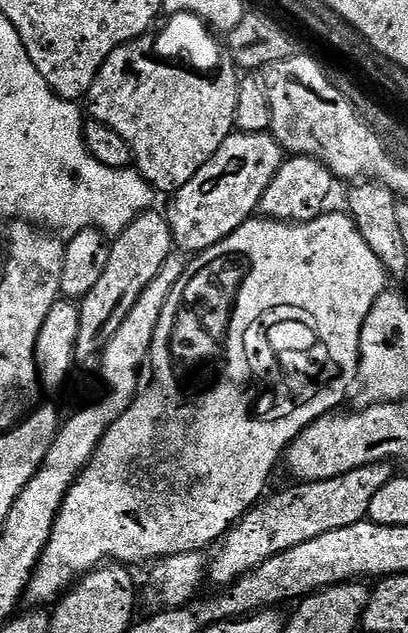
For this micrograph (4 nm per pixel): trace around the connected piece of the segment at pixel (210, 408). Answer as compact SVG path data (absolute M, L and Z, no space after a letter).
M331 211L306 223L280 223L277 219L251 218L239 225L235 233L186 262L183 277L175 281L175 289L171 289L167 305L163 305L163 313L159 313L159 325L153 338L149 386L113 422L111 429L107 429L93 456L89 458L89 463L81 470L81 474L65 495L63 505L55 517L51 537L43 549L41 560L37 562L37 568L29 578L29 584L25 587L23 599L26 604L29 602L30 608L44 608L44 603L56 604L77 580L106 561L134 565L133 563L145 563L148 559L160 561L188 551L204 552L205 547L212 548L234 523L240 521L252 507L257 506L266 494L265 486L268 485L277 463L279 467L285 452L289 450L289 444L299 437L303 428L309 427L319 417L330 414L344 404L341 402L356 384L357 371L361 367L363 325L377 298L387 290L387 272L379 257L371 253L371 245L363 241L363 233L355 225L352 215L340 215L337 211Z

